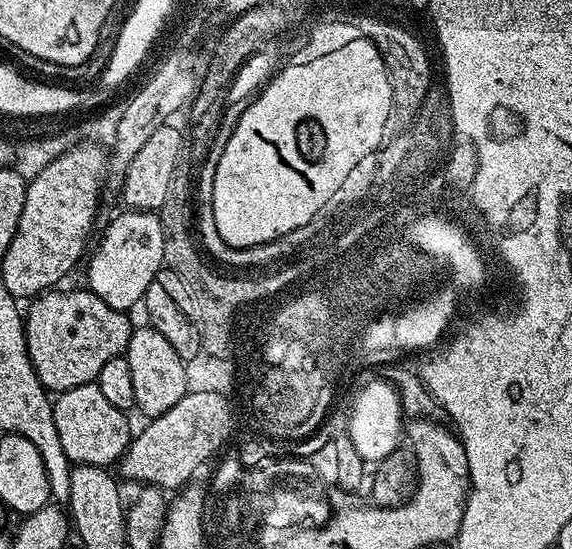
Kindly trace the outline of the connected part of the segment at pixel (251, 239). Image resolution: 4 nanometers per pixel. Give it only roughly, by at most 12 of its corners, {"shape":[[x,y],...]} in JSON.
{"shape":[[378,46],[288,62],[210,178],[221,241],[316,212],[389,116]]}

